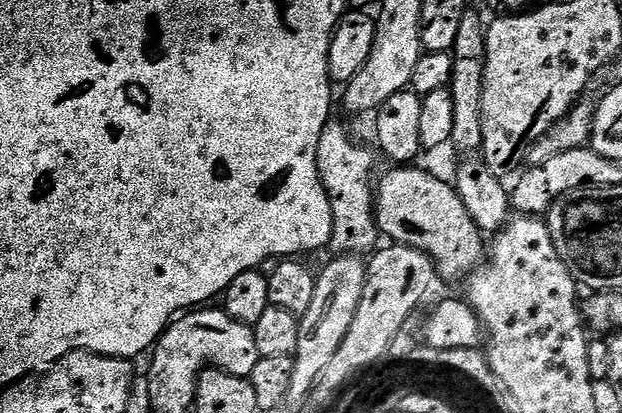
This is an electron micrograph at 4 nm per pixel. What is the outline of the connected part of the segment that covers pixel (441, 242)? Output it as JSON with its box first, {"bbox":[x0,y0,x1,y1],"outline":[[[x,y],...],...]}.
{"bbox":[374,165,485,283],"outline":[[[399,165],[383,180],[378,180],[374,188],[375,193],[375,226],[379,228],[380,236],[388,235],[390,242],[395,245],[412,247],[424,251],[435,263],[438,278],[447,283],[455,283],[458,279],[466,280],[475,274],[476,270],[485,263],[485,243],[483,247],[484,232],[469,217],[469,209],[461,201],[461,197],[450,182],[438,179],[427,171],[418,171],[415,165]]]}

